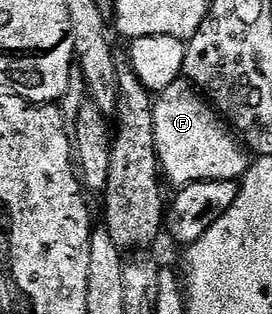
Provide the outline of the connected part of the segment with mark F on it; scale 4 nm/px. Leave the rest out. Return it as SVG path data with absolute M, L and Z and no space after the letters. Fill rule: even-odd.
M179 79L170 81L165 86L164 93L155 101L157 113L156 153L160 156L160 167L167 183L183 186L199 180L239 181L250 167L249 153L242 147L241 141L230 131L229 125L225 123L220 113L206 99L204 93L191 80Z

